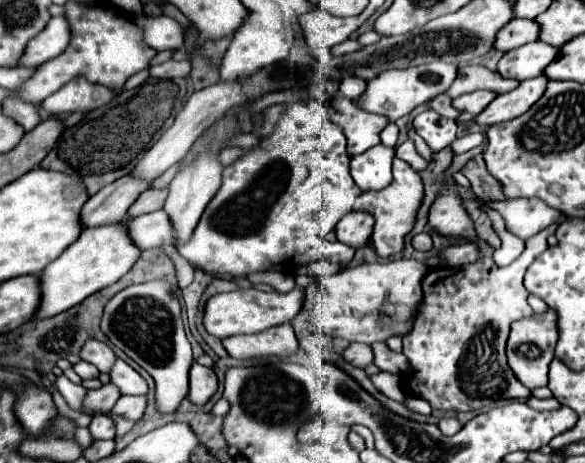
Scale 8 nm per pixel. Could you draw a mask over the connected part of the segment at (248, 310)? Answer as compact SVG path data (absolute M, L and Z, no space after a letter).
M255 288L223 292L223 294L215 294L207 300L205 314L203 314L203 326L211 336L215 336L219 340L229 338L229 336L237 336L237 334L257 334L257 332L263 332L267 328L291 322L297 316L297 312L301 310L301 304L303 304L303 290L301 288L295 288L287 294L261 292Z

